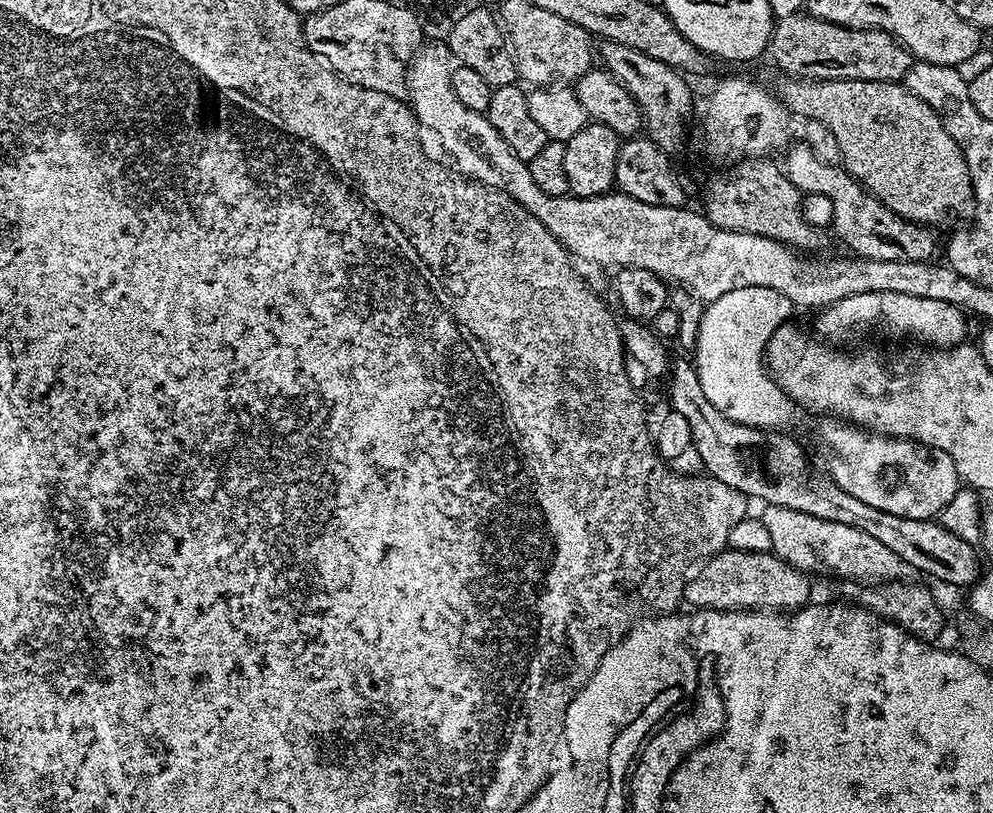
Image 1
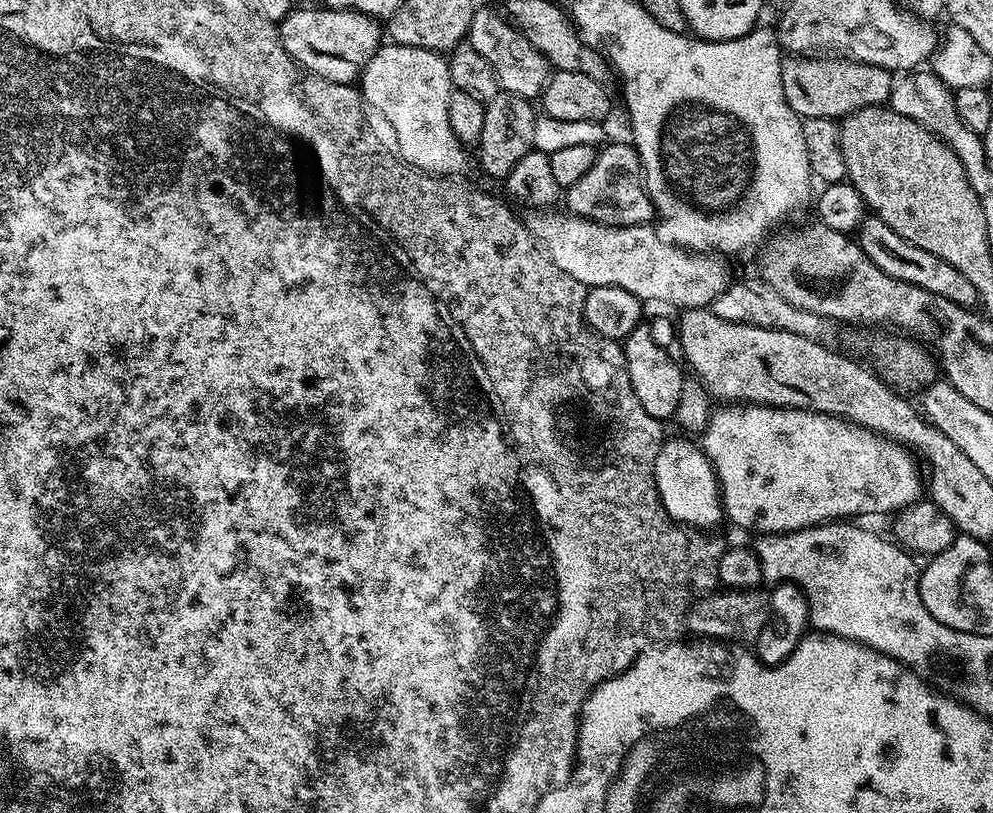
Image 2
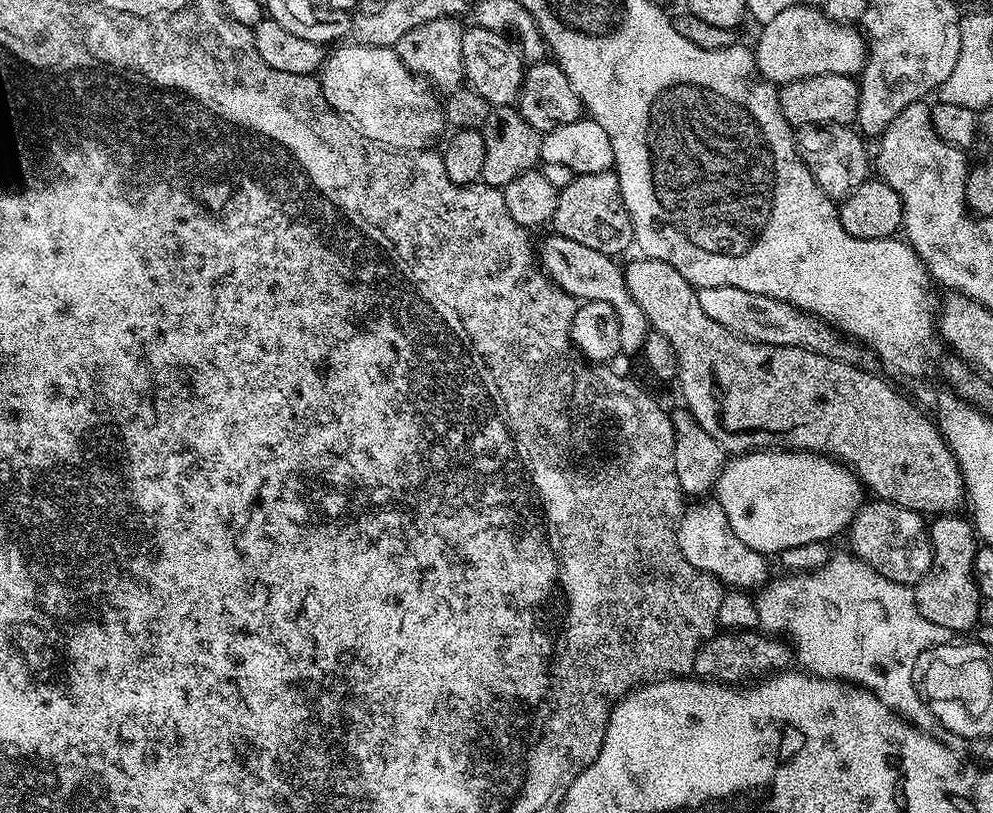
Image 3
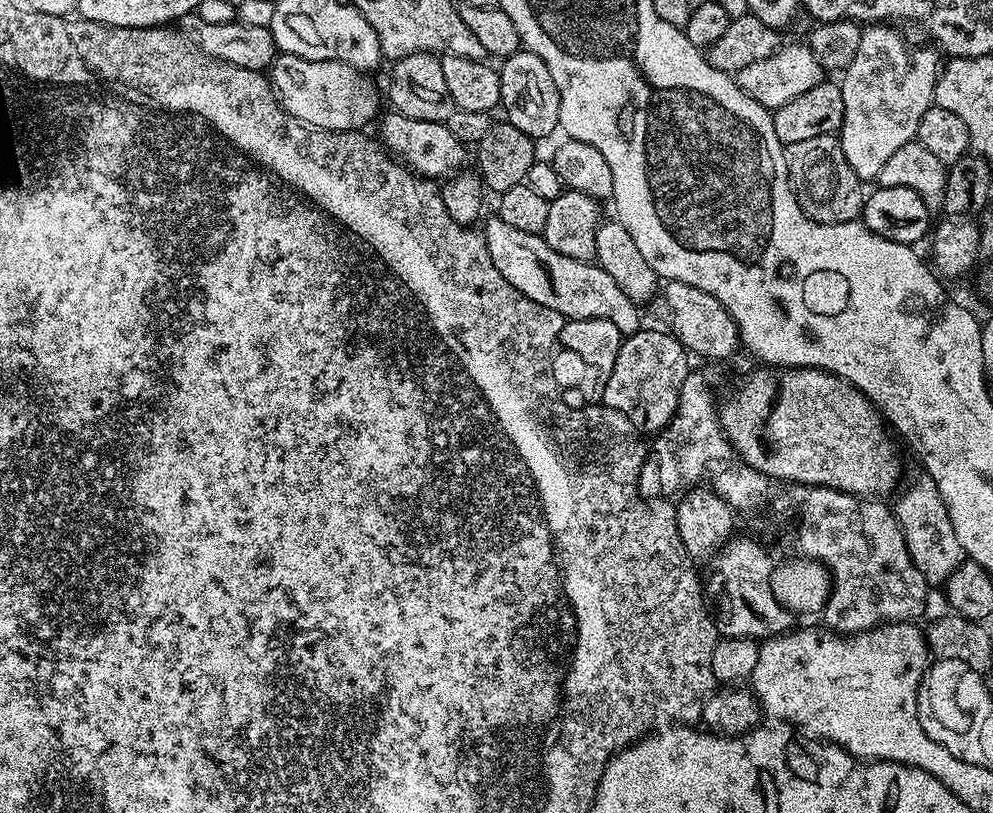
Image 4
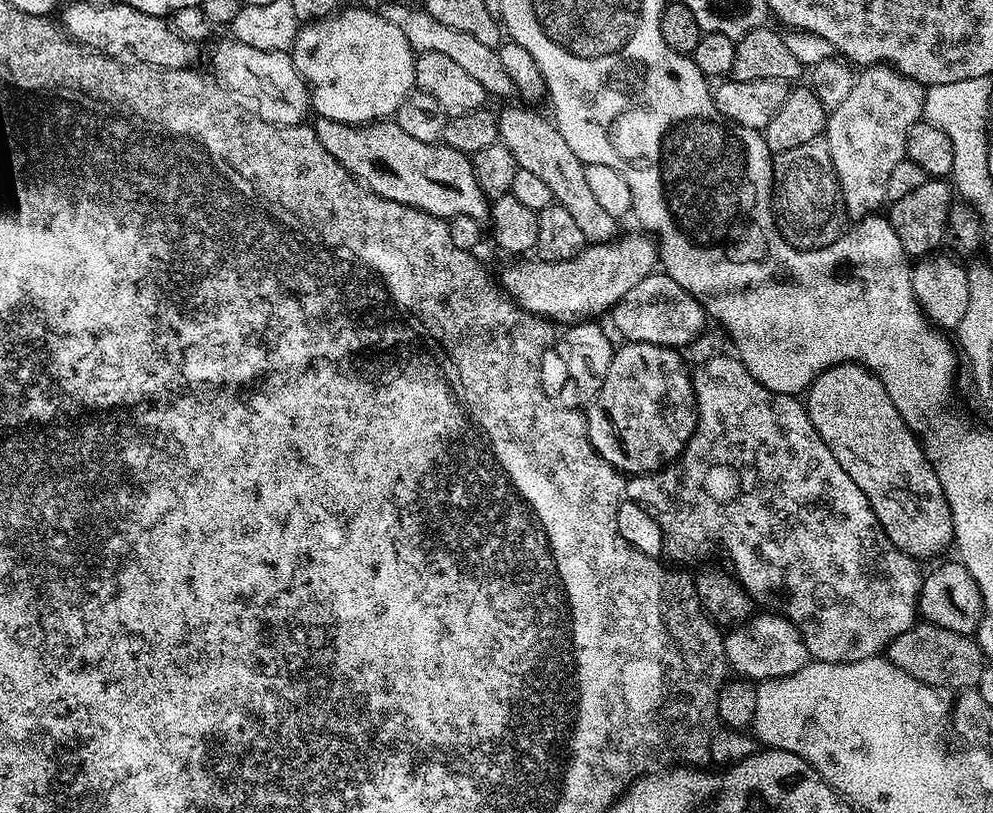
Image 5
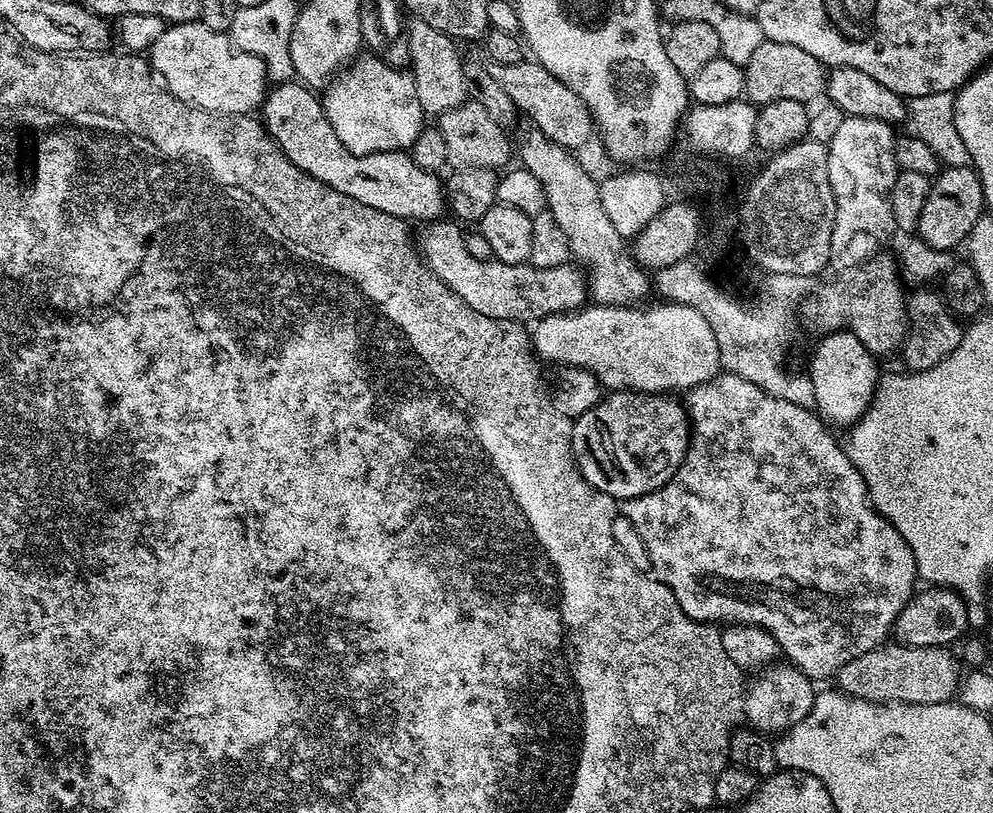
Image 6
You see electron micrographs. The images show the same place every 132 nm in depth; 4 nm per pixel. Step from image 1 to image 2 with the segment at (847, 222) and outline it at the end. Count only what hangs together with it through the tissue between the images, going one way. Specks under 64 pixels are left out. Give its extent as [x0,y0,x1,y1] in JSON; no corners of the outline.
[858,218,977,306]

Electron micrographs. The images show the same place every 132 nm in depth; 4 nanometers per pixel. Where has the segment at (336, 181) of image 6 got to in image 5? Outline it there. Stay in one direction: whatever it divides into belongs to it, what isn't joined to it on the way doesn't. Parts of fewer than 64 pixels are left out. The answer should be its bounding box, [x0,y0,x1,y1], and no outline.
[314,116,490,222]

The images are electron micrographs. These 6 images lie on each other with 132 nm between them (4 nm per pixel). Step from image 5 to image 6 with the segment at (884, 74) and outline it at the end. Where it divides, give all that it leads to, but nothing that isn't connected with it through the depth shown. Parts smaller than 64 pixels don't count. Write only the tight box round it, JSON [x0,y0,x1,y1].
[826,115,896,270]

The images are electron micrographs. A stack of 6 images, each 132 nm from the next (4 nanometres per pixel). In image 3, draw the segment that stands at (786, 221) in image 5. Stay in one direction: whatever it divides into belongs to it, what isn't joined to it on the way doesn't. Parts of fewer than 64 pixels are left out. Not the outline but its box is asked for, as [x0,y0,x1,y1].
[794,124,870,199]

